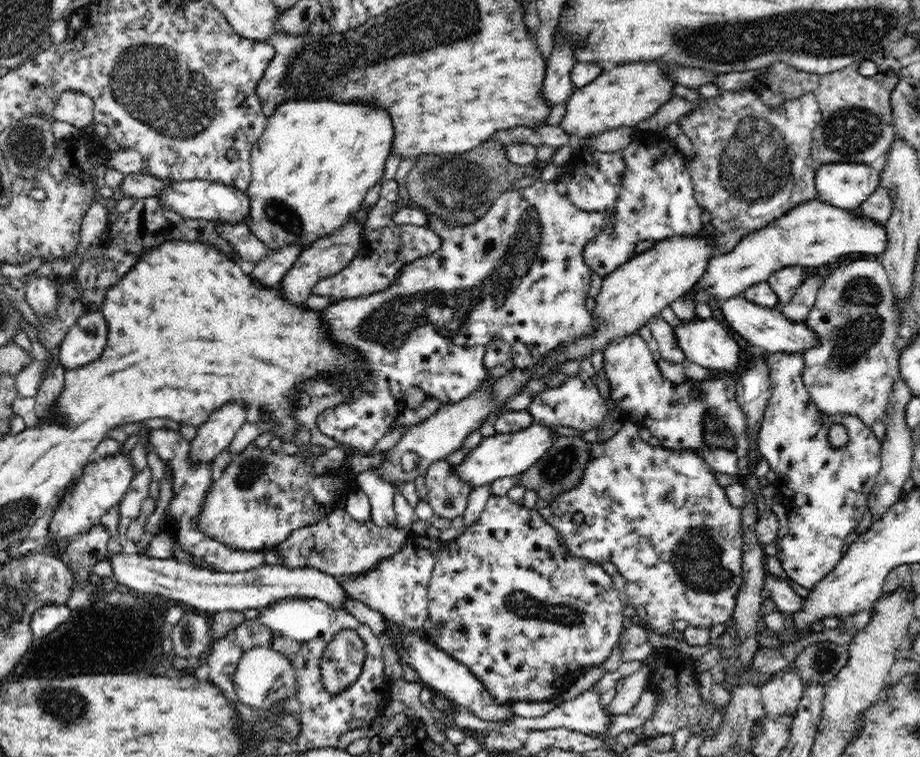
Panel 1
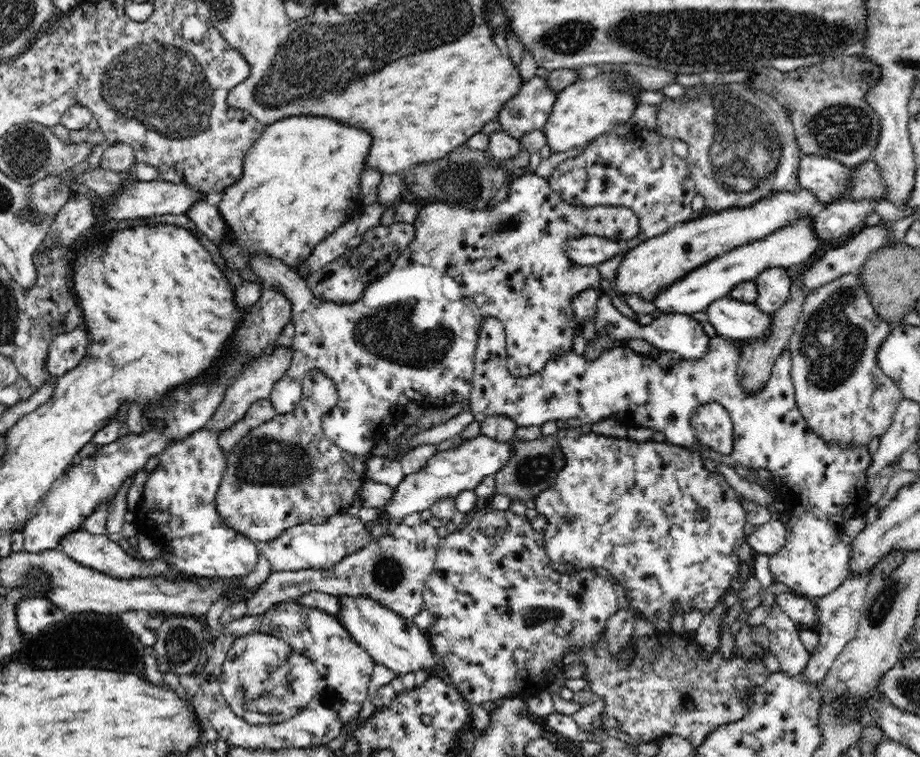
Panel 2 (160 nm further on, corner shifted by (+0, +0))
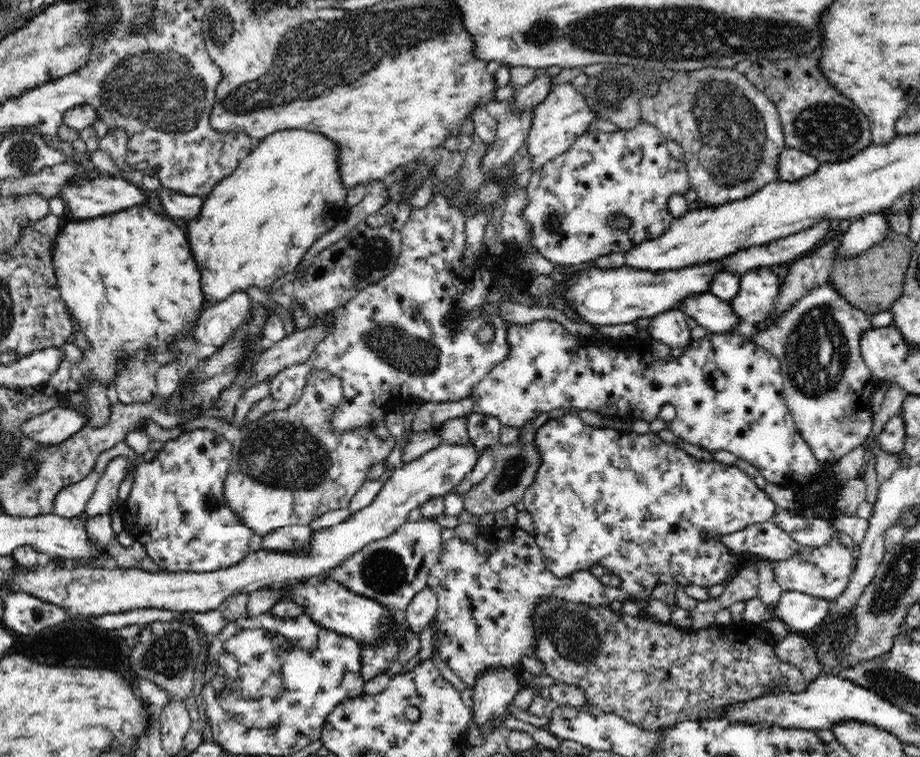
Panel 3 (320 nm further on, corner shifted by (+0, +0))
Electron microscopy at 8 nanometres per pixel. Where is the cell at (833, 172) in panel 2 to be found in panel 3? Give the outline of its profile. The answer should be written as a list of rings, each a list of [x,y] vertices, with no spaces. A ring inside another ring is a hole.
[[[787,147],[779,156],[779,181],[795,183],[808,175],[816,174],[822,164],[807,152]]]

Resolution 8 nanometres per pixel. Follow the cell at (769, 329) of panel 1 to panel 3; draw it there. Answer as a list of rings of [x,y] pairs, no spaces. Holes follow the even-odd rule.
[[[709,292],[690,296],[679,309],[685,315],[694,318],[698,325],[704,326],[708,333],[726,334],[741,323],[732,312],[728,301]]]

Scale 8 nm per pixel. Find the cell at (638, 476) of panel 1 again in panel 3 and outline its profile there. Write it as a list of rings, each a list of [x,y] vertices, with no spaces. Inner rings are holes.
[[[563,415],[557,419],[548,419],[534,436],[533,443],[542,459],[542,464],[536,472],[536,482],[526,490],[523,498],[526,511],[530,512],[534,521],[534,539],[542,551],[542,558],[548,570],[558,578],[568,577],[578,571],[589,570],[594,565],[603,566],[608,573],[616,574],[623,583],[623,590],[632,601],[648,604],[652,599],[652,590],[656,583],[666,583],[673,587],[697,584],[706,589],[724,582],[730,574],[734,574],[735,554],[730,554],[730,548],[723,542],[723,537],[734,532],[743,531],[750,524],[771,521],[778,511],[776,503],[770,500],[766,492],[758,490],[752,477],[747,476],[734,465],[722,464],[713,460],[696,459],[690,453],[680,450],[680,447],[662,441],[657,433],[637,434],[632,430],[616,430],[610,427],[593,427],[586,424],[578,416]]]

